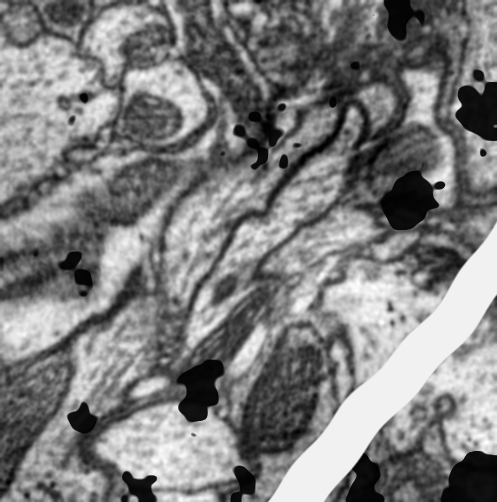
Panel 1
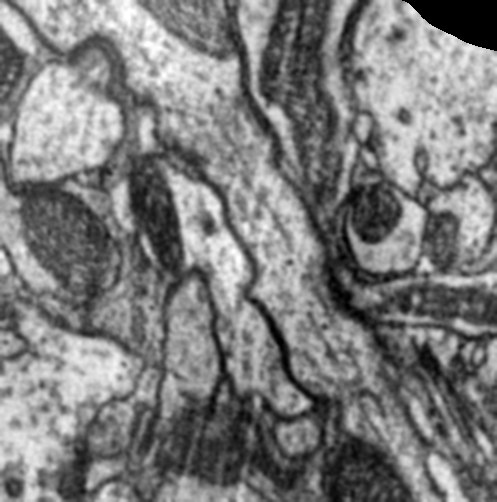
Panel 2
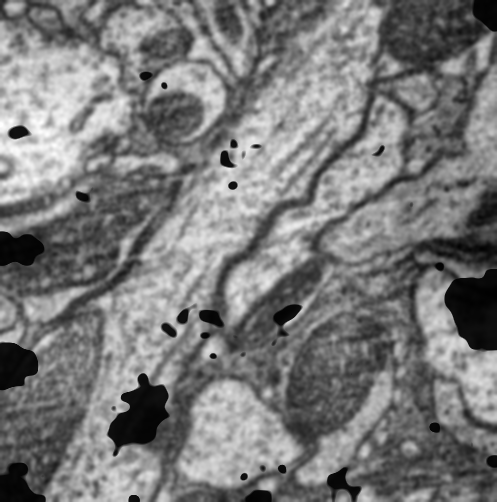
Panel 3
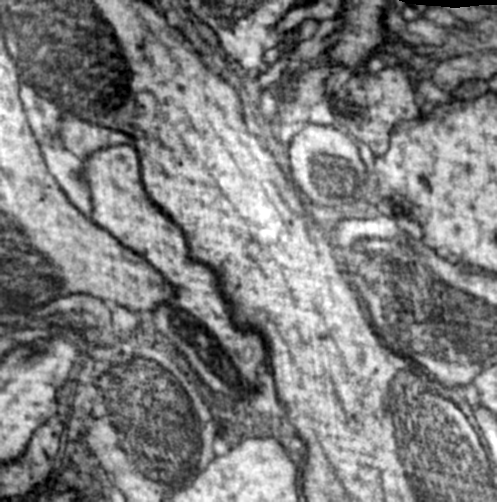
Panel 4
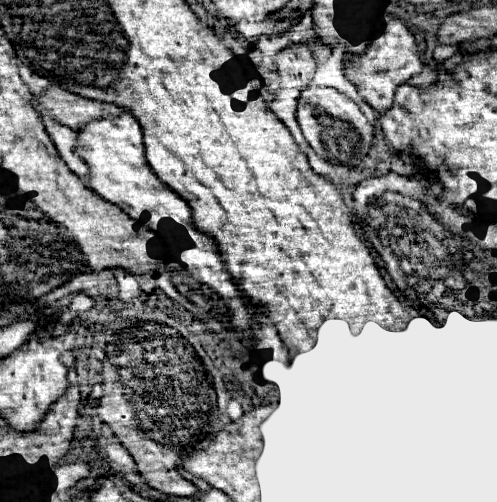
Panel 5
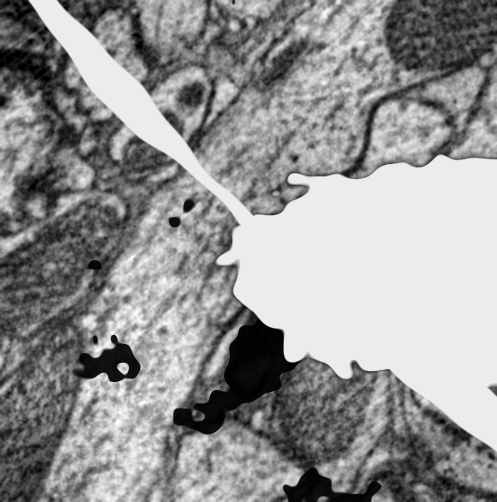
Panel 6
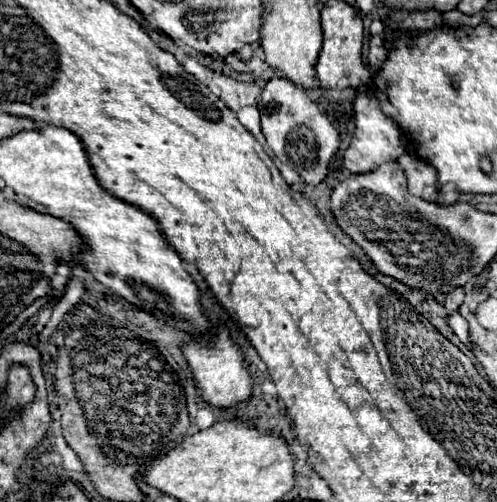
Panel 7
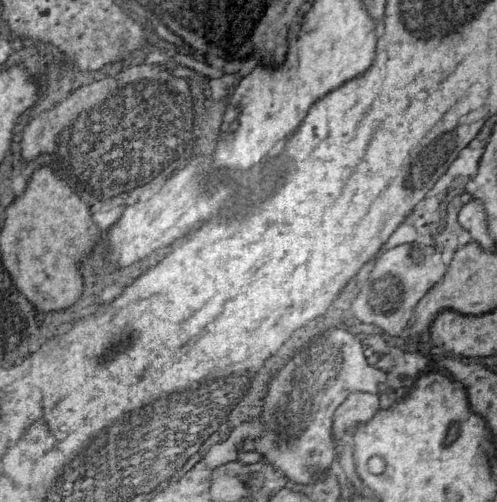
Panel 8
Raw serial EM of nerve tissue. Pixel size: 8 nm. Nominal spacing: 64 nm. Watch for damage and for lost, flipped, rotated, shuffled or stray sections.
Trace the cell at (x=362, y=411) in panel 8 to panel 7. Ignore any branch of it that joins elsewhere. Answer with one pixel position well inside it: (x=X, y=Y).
(x=421, y=182)

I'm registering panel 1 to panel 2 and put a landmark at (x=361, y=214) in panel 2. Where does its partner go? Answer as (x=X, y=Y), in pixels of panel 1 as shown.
(x=156, y=132)

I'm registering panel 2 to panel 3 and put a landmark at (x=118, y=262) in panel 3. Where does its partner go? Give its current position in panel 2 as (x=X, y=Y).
(x=264, y=103)

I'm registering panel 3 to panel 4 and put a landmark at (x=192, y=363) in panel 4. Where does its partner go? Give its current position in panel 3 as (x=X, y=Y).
(x=306, y=308)

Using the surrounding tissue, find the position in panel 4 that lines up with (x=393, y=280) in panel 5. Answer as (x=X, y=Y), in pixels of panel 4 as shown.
(x=380, y=323)

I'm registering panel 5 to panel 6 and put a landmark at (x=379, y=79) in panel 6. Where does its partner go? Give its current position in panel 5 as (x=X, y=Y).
(x=132, y=95)

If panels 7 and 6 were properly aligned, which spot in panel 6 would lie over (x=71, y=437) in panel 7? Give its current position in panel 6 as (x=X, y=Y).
(x=382, y=427)

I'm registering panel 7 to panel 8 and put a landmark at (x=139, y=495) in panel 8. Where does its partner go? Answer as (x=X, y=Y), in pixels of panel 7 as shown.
(x=491, y=398)

